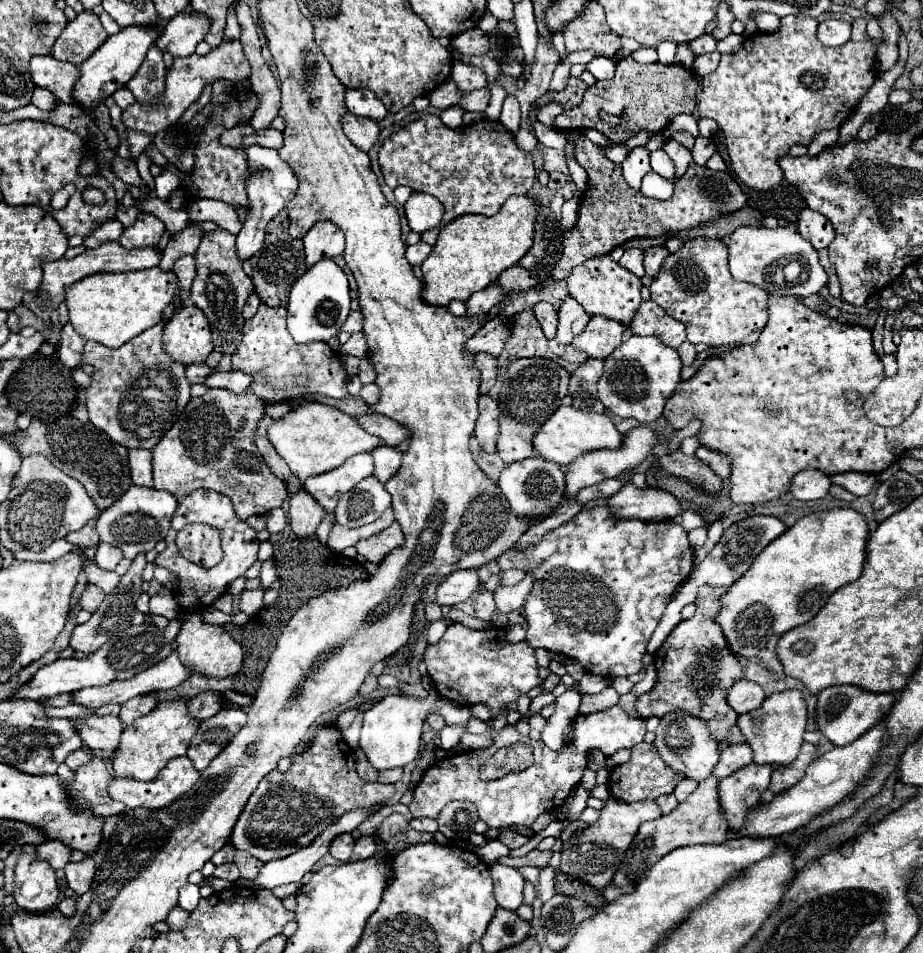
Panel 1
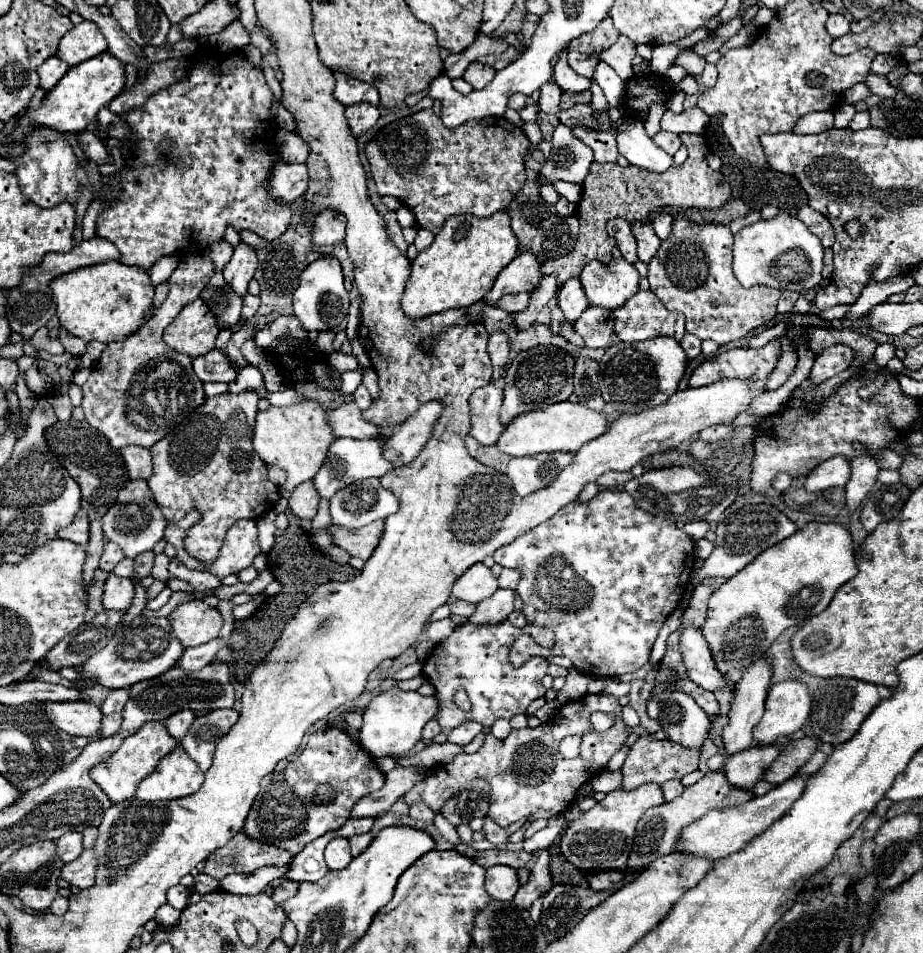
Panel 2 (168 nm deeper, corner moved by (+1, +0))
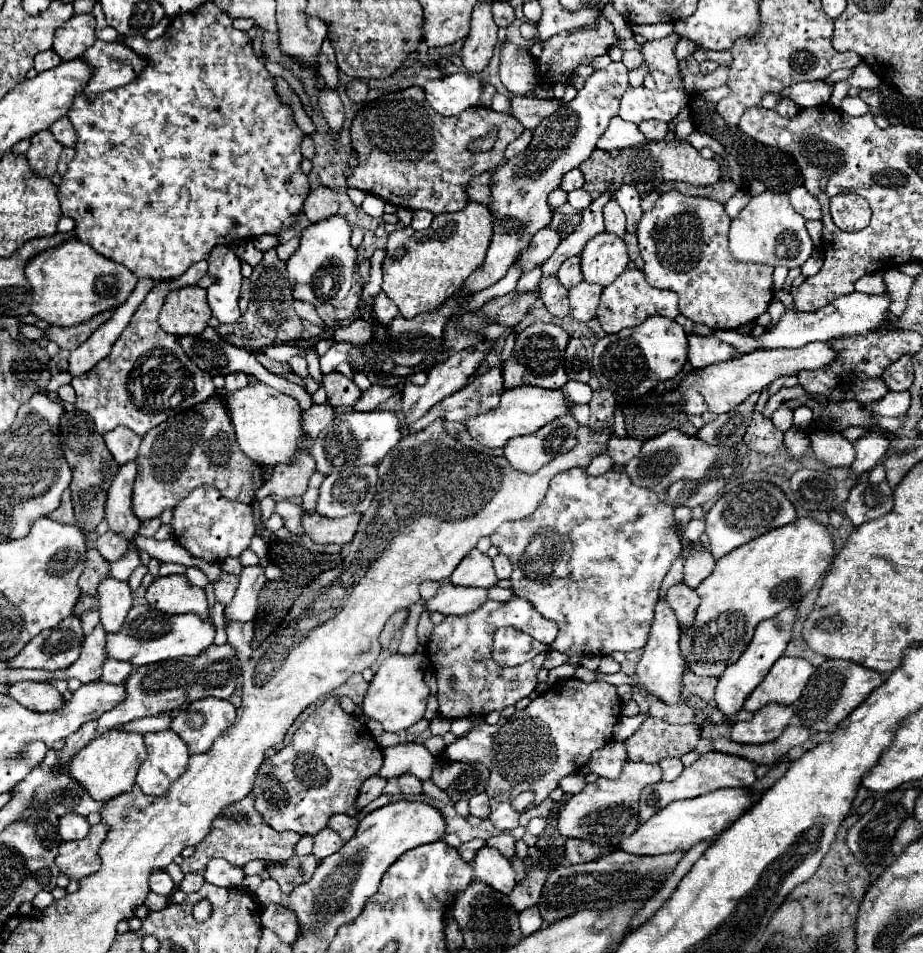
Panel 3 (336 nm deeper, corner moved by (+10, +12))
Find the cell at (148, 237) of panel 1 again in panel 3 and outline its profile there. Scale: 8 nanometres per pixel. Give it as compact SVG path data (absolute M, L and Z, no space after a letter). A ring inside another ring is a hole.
M206 1L196 13L184 13L172 19L166 33L154 41L146 41L144 37L120 37L124 45L134 49L138 55L146 57L150 63L130 85L104 91L94 101L84 99L84 95L76 95L68 119L76 127L78 143L76 155L68 165L68 173L62 177L62 185L58 187L62 213L76 221L76 237L82 243L92 245L104 257L128 267L136 277L152 277L152 279L172 279L182 275L192 263L200 259L208 259L214 245L230 245L236 239L252 239L264 233L278 235L282 229L294 223L294 215L302 211L302 203L308 197L308 177L300 171L300 141L304 137L302 129L294 123L292 111L284 105L272 83L272 75L264 69L264 61L254 53L252 43L244 31L236 31L232 27L232 19Z

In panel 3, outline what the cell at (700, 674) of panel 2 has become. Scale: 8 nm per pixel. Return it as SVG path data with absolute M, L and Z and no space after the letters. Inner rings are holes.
M680 583L680 585L676 585L668 591L666 601L676 615L678 623L680 623L680 629L686 631L686 627L690 627L690 623L694 623L694 611L700 603L700 597L696 595L696 591L686 587L684 583Z

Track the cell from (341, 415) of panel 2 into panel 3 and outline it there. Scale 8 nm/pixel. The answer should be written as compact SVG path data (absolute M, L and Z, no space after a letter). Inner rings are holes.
M328 401L306 409L302 413L302 427L306 433L306 441L314 441L318 437L318 433L328 425L328 421L334 419L334 415L338 415L338 409L332 407Z

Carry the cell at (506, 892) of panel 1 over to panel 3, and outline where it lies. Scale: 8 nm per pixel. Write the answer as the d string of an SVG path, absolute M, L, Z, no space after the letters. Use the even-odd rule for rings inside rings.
M482 847L474 857L476 881L494 887L500 893L510 893L516 883L516 873L510 861L494 847Z

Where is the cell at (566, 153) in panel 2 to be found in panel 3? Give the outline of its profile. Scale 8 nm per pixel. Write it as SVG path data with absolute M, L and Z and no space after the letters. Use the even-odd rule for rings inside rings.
M622 61L610 63L606 69L592 73L570 103L540 121L528 149L496 169L492 175L492 203L488 205L494 215L494 237L484 263L466 279L460 291L472 295L502 279L514 259L528 247L534 233L550 223L552 207L546 201L548 193L558 189L564 173L590 157L610 119L618 115L620 97L628 87L628 69Z

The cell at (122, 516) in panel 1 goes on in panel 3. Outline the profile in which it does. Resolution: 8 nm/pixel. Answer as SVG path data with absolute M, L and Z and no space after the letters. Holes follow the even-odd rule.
M136 463L122 465L116 477L112 479L106 497L106 509L104 509L104 521L108 523L108 529L126 537L128 541L136 537L138 527L142 523L132 511L134 479L136 479Z

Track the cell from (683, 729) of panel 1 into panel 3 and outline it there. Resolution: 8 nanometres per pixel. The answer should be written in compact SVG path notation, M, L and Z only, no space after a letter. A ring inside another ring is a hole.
M658 601L656 603L656 615L652 621L652 629L650 629L650 637L648 643L644 647L642 659L636 665L636 681L654 697L658 697L660 701L664 701L666 705L676 705L682 697L682 677L688 671L686 661L682 659L682 651L680 651L680 627L678 621L672 613L672 609L668 607L666 601Z

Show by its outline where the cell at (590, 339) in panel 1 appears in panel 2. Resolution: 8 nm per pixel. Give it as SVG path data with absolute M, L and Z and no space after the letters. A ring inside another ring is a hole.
M591 305L583 311L573 327L583 337L585 347L609 347L613 335L613 317L611 311Z

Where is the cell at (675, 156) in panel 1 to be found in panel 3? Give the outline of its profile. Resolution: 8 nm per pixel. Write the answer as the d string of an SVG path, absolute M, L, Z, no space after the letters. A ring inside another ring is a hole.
M642 121L640 125L638 125L640 129L642 129L642 133L648 137L648 139L652 139L652 141L660 141L660 139L664 139L664 135L666 135L666 131L668 131L668 125L664 123L664 121Z

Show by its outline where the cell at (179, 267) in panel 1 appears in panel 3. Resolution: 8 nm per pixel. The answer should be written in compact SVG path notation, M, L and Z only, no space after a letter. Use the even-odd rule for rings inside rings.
M202 259L186 273L178 275L178 279L158 281L132 315L128 327L120 333L110 353L98 361L94 369L72 379L70 385L76 391L74 407L86 411L94 419L100 435L116 427L128 427L136 435L144 437L152 427L160 425L174 413L194 407L216 393L212 377L184 355L178 337L162 331L158 325L158 315L166 295L178 287L196 285L206 275L206 269L208 263Z

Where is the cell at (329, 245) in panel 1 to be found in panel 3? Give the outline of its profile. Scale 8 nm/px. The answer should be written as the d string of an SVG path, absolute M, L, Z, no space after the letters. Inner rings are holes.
M328 187L314 189L308 199L304 201L304 213L312 223L318 223L322 219L328 219L338 213L338 197Z

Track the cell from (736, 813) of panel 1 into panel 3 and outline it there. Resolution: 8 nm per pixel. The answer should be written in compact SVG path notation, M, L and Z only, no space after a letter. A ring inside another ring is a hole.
M770 703L770 707L762 707L756 711L750 721L732 725L732 741L742 745L760 745L774 741L792 717L792 707Z

